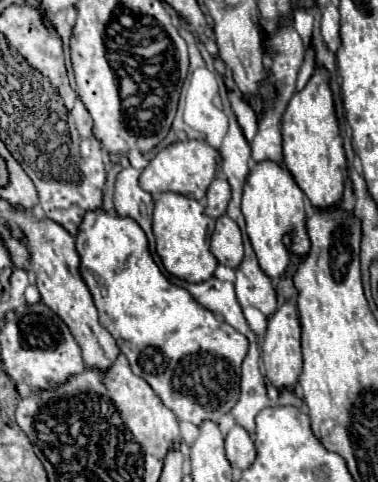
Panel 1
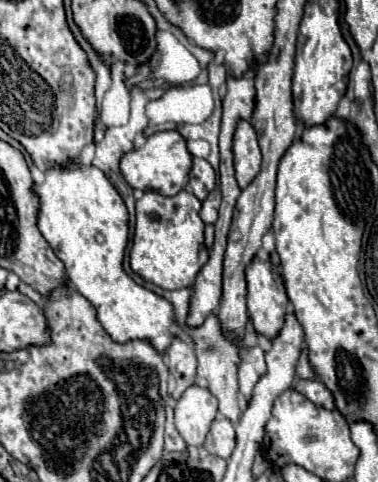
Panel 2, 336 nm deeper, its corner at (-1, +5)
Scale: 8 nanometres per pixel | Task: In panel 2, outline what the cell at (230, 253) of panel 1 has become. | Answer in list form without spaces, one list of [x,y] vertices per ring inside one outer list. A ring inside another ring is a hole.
[[[215,189],[203,201],[203,207],[201,207],[201,213],[199,213],[203,223],[209,223],[209,225],[215,223],[215,217],[219,217],[219,205],[221,205],[221,193],[219,193],[219,189]]]

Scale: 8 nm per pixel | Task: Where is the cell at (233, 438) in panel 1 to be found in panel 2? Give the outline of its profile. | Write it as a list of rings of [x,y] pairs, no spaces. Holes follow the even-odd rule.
[[[217,417],[211,425],[211,431],[205,439],[205,449],[217,457],[231,457],[231,449],[235,449],[235,427],[225,417]]]

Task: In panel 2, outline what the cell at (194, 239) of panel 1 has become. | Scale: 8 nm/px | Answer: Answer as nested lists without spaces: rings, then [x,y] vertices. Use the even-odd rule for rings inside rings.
[[[187,189],[177,193],[175,197],[165,197],[157,191],[145,191],[145,195],[137,201],[137,223],[135,223],[135,237],[131,249],[131,269],[141,275],[145,281],[151,281],[163,289],[183,289],[195,283],[199,269],[207,263],[207,247],[203,241],[203,221],[199,217],[201,201]]]

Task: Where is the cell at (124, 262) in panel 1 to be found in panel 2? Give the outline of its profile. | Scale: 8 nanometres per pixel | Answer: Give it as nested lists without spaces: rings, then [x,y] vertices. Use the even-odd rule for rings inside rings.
[[[81,163],[49,169],[45,181],[35,185],[35,193],[41,201],[37,227],[55,255],[63,261],[67,279],[75,291],[89,299],[97,309],[97,319],[103,329],[117,343],[133,339],[151,341],[151,345],[163,355],[175,339],[171,333],[171,327],[175,325],[175,309],[167,299],[137,285],[125,273],[123,257],[129,237],[129,213],[105,173],[93,165],[85,167]]]

